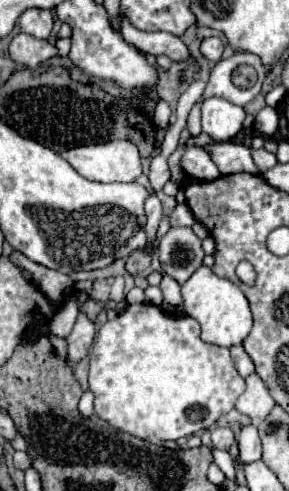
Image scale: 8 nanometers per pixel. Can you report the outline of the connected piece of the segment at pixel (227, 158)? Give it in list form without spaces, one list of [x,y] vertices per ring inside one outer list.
[[[228,141],[228,145],[206,145],[206,149],[212,153],[212,159],[222,175],[238,173],[238,171],[258,173],[252,161],[252,149],[242,143]]]

